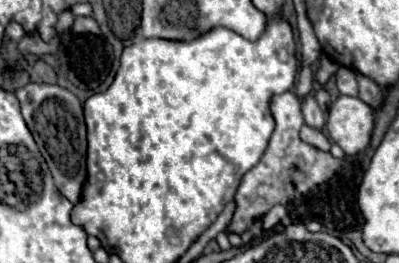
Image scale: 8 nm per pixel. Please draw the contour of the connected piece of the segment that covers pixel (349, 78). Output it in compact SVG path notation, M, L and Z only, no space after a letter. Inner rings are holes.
M340 68L340 70L336 72L336 86L338 86L340 94L356 96L356 94L358 94L356 72L354 72L354 70L348 70L348 68Z

